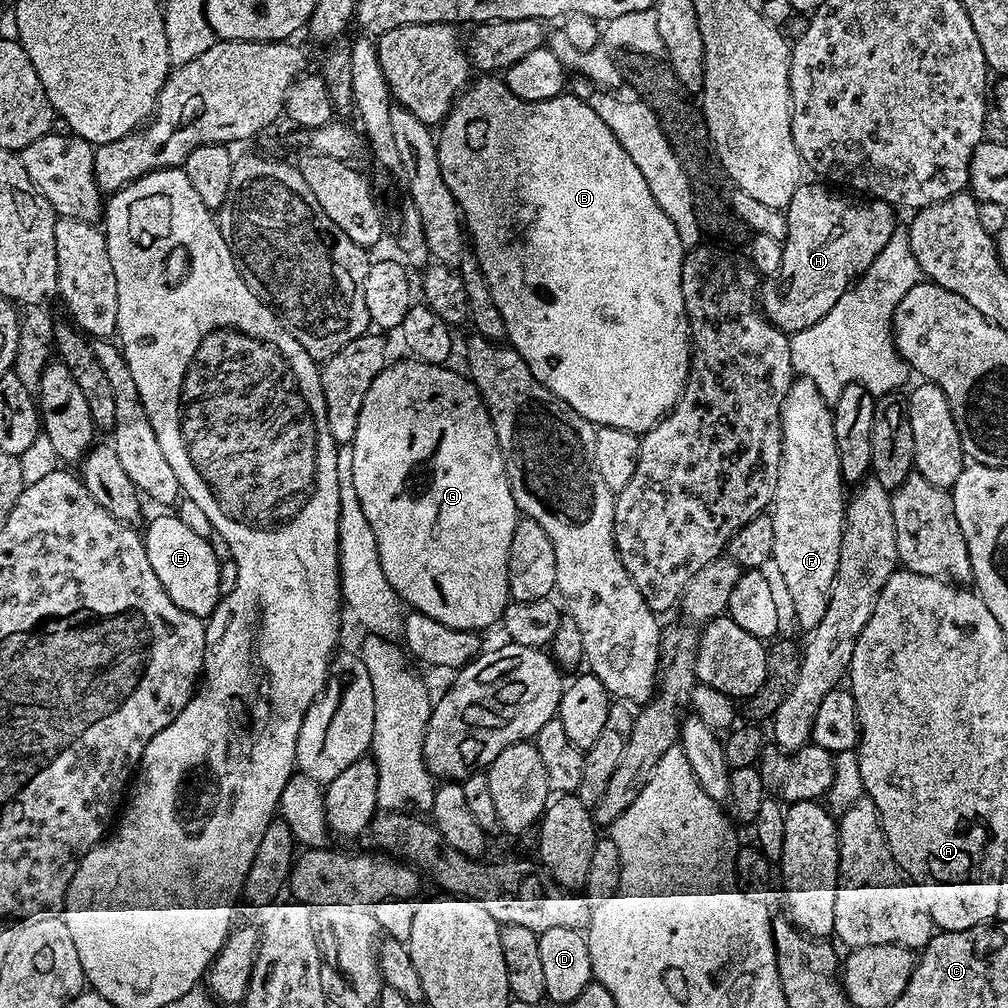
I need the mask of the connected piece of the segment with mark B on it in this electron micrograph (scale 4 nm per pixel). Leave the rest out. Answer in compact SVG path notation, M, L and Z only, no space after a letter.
M492 74L483 78L485 80L473 79L456 97L451 112L439 125L436 150L442 179L462 213L471 251L482 268L494 306L498 306L502 322L506 322L507 343L516 349L546 390L553 392L593 426L618 426L637 434L649 432L675 406L688 377L690 337L682 302L682 266L686 250L682 242L678 242L678 230L674 230L670 218L662 214L662 206L654 202L646 178L642 178L638 166L634 166L630 154L622 150L606 122L594 114L587 99L561 94L542 102L526 102L517 98L504 85L503 79Z

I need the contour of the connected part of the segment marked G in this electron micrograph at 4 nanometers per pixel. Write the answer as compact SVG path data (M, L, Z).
M407 363L396 364L393 368L392 365L384 367L378 374L378 378L374 378L370 390L366 390L362 410L358 414L358 430L351 442L354 450L352 467L354 494L358 494L358 502L362 506L362 514L366 514L366 522L370 522L370 530L374 530L374 542L378 544L382 574L386 574L386 582L390 582L392 589L400 595L401 601L409 609L434 618L434 622L442 622L442 626L450 626L454 630L480 632L490 627L495 620L497 623L504 615L504 608L510 603L508 555L510 538L514 534L514 526L518 519L514 494L506 478L506 466L502 458L502 450L498 446L498 438L494 434L492 419L484 408L484 399L476 389L476 385L467 375L459 376L458 373L451 372L451 367L448 366Z

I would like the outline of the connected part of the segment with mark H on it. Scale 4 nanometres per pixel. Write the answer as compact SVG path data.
M802 182L798 190L794 190L794 198L790 198L787 207L790 213L790 227L786 237L786 267L779 274L765 279L758 288L760 311L775 328L785 334L806 330L830 313L831 308L842 298L844 292L849 290L853 281L861 277L878 258L878 254L898 227L897 209L886 201L857 198L855 195L845 194L843 191L820 184Z

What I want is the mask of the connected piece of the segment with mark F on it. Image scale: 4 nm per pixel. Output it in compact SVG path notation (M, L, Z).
M803 378L793 379L780 404L780 465L770 505L774 528L771 563L780 571L792 612L804 630L811 630L826 614L844 533L846 481L840 475L833 415L814 382Z

